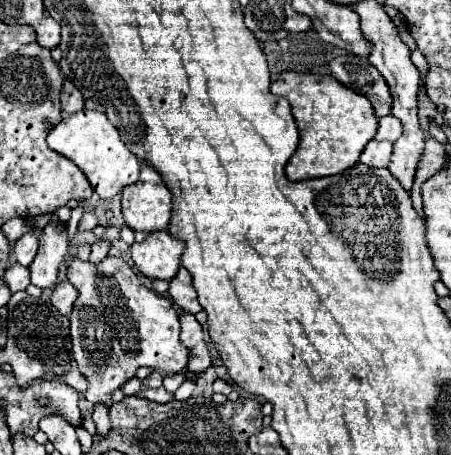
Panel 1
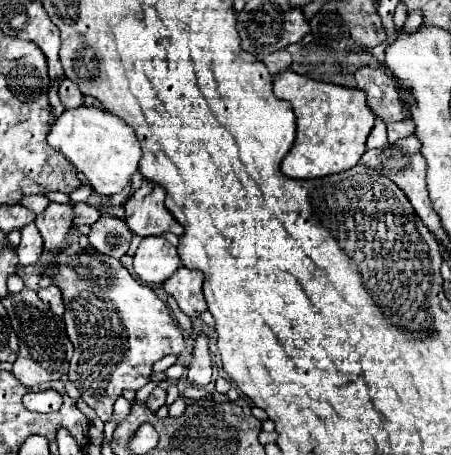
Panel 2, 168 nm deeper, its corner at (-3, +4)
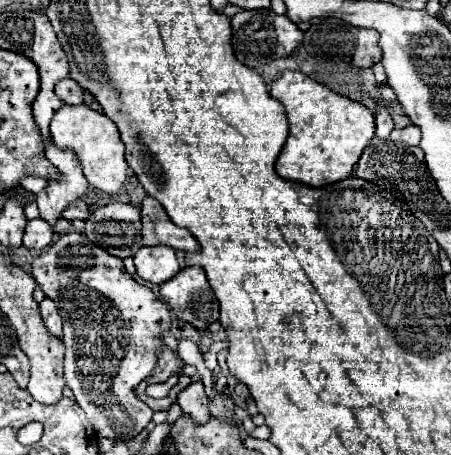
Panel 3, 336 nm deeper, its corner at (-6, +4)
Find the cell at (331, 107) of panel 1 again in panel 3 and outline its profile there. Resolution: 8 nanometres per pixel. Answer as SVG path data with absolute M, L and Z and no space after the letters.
M284 72L270 84L270 96L282 102L290 132L276 160L276 172L310 188L322 188L354 174L358 158L374 136L374 114L302 72Z

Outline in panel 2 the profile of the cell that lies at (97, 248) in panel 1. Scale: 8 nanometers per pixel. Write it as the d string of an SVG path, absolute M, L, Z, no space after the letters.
M101 216L91 226L89 242L97 252L109 254L113 258L121 258L129 250L131 236L133 232L127 228L125 220L115 216Z

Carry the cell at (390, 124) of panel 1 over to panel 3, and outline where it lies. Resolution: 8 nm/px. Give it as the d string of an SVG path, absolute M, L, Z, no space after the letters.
M414 124L404 128L404 130L396 130L394 128L392 134L390 134L390 140L402 140L402 142L406 142L410 146L418 146L418 142L420 142L420 128L416 128Z

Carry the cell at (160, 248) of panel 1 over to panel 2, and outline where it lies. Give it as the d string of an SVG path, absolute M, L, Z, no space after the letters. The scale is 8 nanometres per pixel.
M161 236L143 238L133 260L137 276L147 284L163 284L177 272L179 264L177 248Z

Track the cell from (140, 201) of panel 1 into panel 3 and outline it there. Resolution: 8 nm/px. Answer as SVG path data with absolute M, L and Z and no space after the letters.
M150 196L142 202L142 238L146 246L170 246L182 252L200 252L194 236L172 224L162 204Z

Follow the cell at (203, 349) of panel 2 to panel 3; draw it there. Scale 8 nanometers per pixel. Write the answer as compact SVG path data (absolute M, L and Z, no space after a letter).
M194 382L192 386L184 388L178 394L178 406L182 408L182 414L190 416L196 424L206 424L210 420L210 410L208 410L208 398L204 394L202 382Z

